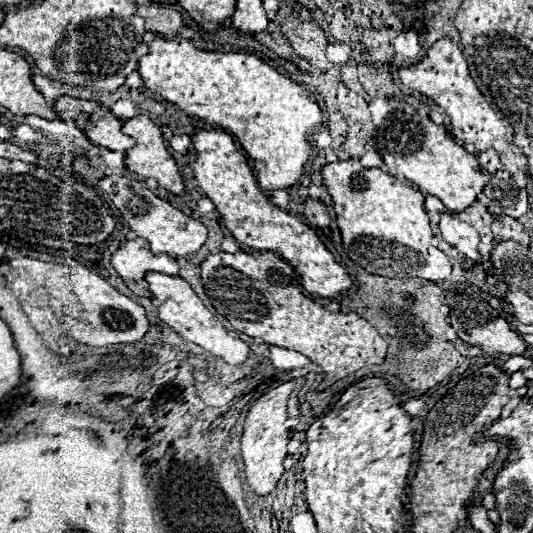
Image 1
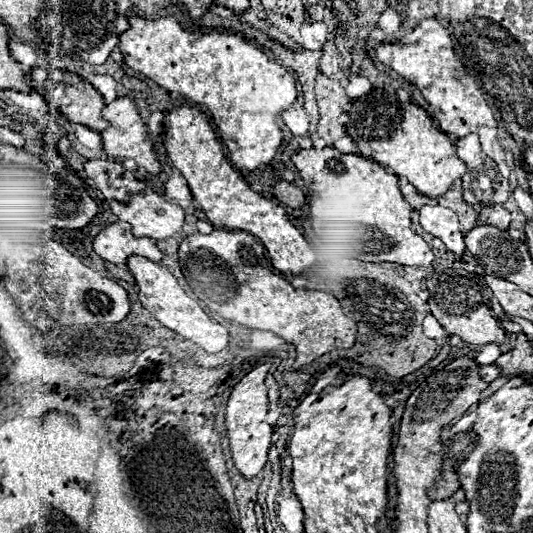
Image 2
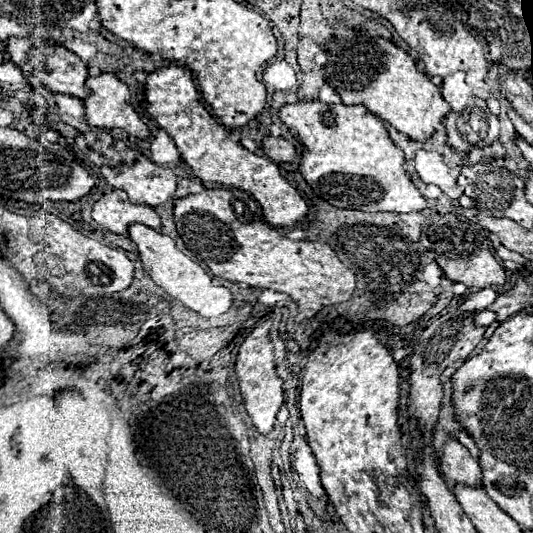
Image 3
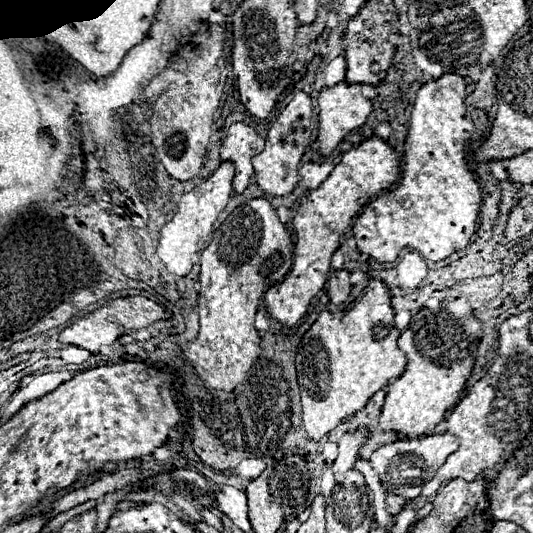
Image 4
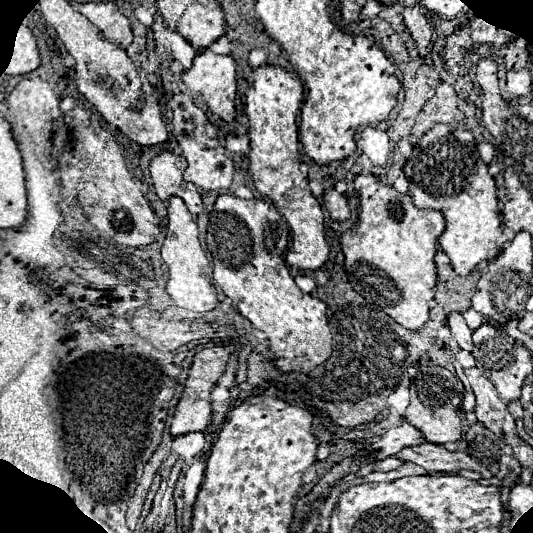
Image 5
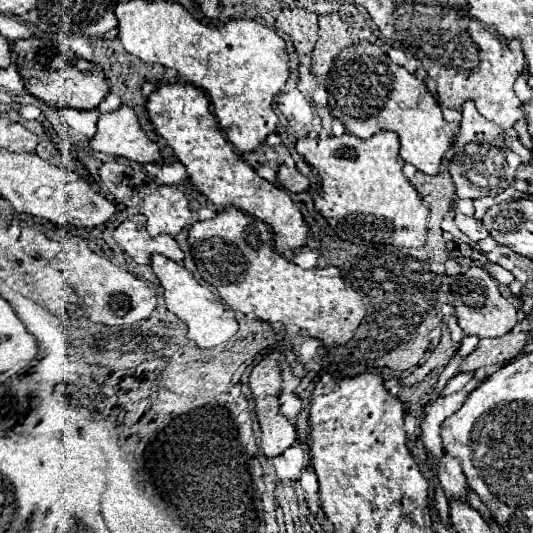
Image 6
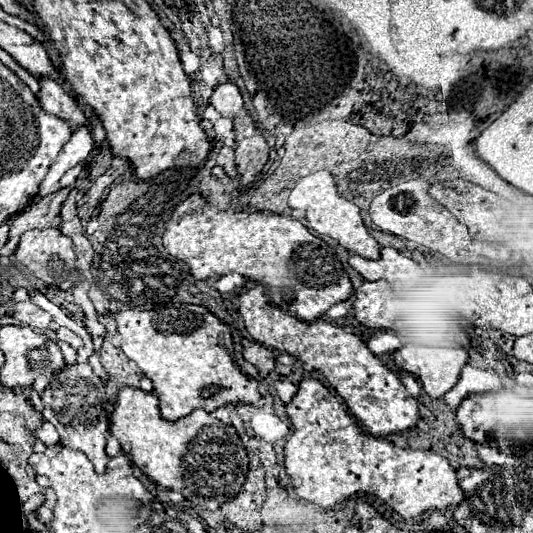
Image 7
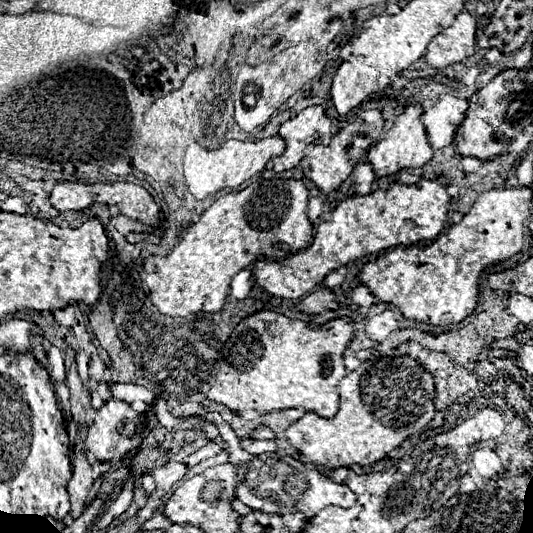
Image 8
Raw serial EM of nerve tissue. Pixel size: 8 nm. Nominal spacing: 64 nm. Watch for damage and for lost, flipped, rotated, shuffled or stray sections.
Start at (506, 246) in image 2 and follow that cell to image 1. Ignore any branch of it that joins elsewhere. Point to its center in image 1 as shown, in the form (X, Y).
(523, 271)

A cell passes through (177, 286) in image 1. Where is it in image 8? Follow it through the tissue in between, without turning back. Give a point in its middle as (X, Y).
(207, 171)

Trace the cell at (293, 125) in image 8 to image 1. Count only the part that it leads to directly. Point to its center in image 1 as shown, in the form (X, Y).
(131, 262)

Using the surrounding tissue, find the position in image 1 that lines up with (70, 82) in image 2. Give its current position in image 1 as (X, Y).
(86, 105)

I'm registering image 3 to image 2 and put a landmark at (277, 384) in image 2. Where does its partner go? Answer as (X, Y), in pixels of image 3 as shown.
(284, 339)

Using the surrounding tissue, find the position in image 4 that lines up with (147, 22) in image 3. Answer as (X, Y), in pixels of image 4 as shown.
(434, 133)

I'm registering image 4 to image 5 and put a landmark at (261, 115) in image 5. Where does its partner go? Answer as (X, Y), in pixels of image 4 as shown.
(348, 167)

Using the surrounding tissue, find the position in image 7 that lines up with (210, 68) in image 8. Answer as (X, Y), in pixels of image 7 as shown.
(405, 149)

